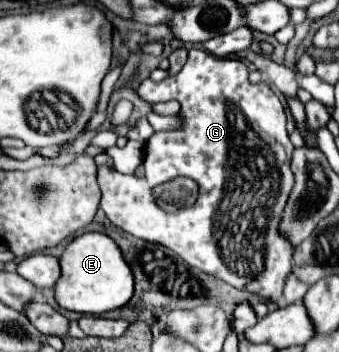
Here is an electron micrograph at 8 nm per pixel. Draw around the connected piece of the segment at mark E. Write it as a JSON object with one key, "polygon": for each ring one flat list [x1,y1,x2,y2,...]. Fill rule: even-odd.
{"polygon":[[84,233,68,243,64,253,60,255,62,275,54,285,56,301,62,309,84,313,84,315,100,315,112,309,124,307,134,295,134,277,128,263,124,263,124,255,120,247,110,241,104,233]]}

